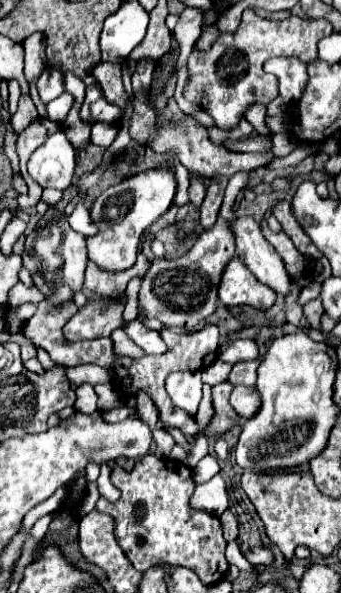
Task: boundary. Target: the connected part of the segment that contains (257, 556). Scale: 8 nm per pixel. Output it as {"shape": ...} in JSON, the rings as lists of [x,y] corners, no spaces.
{"shape":[[[261,543],[251,548],[251,550],[245,554],[245,558],[247,558],[251,564],[255,564],[255,566],[259,566],[259,564],[265,564],[265,566],[267,566],[267,564],[271,564],[273,554]]]}

